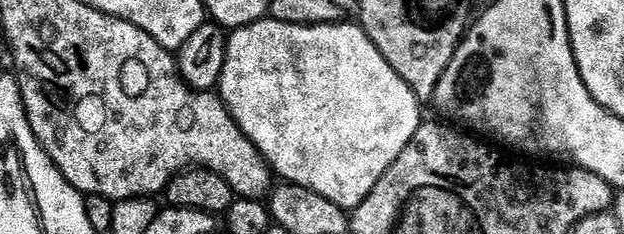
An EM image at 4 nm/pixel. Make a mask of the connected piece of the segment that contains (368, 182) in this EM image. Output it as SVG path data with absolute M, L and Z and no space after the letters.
M266 16L255 24L247 24L243 28L232 31L225 43L225 50L226 58L223 60L219 97L225 109L235 120L237 127L245 133L247 140L251 140L251 144L255 144L255 148L265 157L265 163L269 165L269 169L278 179L302 186L312 193L318 193L319 196L325 197L346 212L356 210L359 204L363 204L363 200L367 200L367 196L375 188L375 184L379 184L379 180L385 175L387 168L391 168L391 164L395 164L399 152L403 152L403 148L407 148L407 144L411 144L415 132L423 124L422 103L418 102L415 94L411 92L411 88L407 88L407 84L403 84L403 80L399 80L395 68L391 68L391 64L387 64L387 60L383 60L379 48L375 48L375 44L371 44L371 40L365 34L365 29L360 24L353 23L352 26L348 20L342 20L323 26L296 26L291 23L280 23L279 20Z

